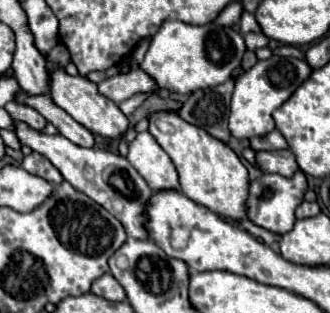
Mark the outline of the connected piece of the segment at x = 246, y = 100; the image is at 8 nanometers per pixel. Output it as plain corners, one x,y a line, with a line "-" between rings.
273,55
271,59
257,61
235,83
235,91
231,99
231,115
229,115
229,129
233,137
249,139
249,137
267,135
269,131
273,131
275,121
271,113
277,107
281,107
309,79
309,75
311,75
311,67
303,59

